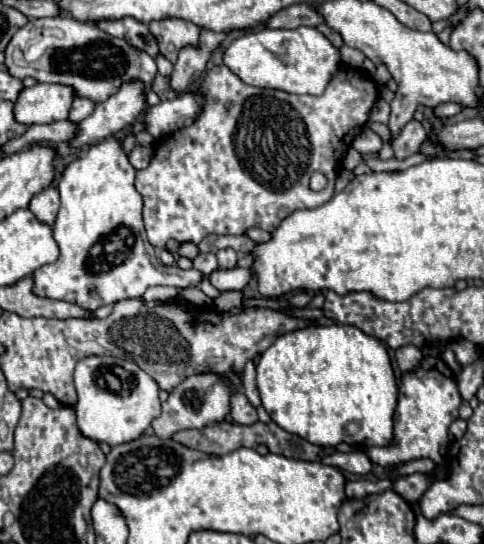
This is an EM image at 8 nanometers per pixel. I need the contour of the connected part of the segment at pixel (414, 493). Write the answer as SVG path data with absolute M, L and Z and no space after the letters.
M412 474L412 476L406 476L406 478L394 482L394 490L412 506L416 506L420 502L420 498L428 486L430 486L430 482L426 480L424 474Z

